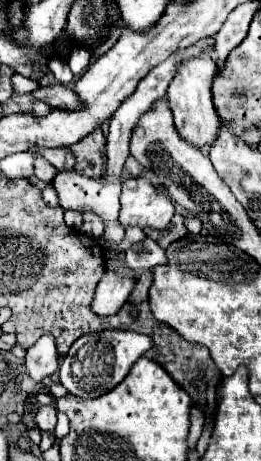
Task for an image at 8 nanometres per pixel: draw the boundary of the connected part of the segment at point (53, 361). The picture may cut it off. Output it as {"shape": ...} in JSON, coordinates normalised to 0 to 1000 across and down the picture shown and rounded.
{"shape":[[[165,725],[111,759],[96,772],[96,798],[103,811],[157,829],[165,816],[195,816],[226,798],[226,768],[211,751],[203,725]]]}

